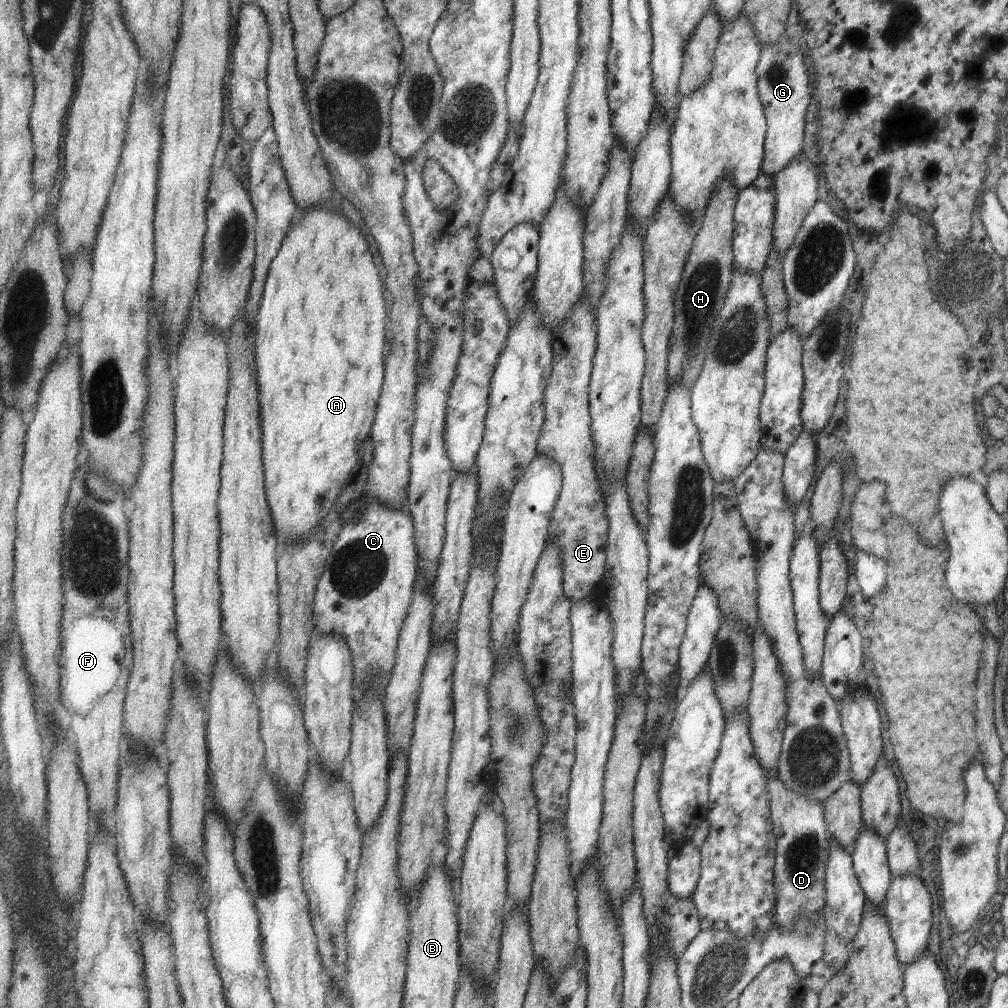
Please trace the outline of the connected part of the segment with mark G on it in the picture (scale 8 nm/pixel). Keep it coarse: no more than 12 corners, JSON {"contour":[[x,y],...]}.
{"contour":[[784,37],[760,50],[766,120],[760,174],[774,178],[803,144],[811,78]]}

